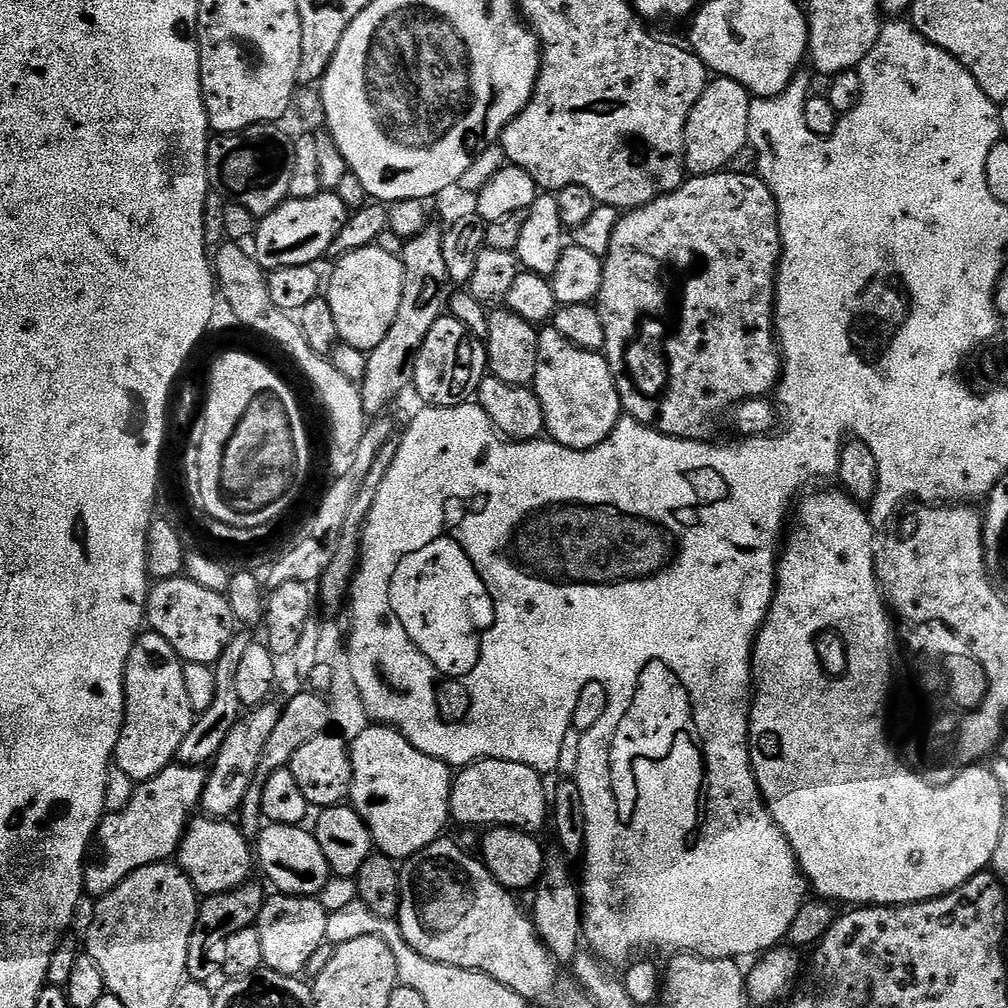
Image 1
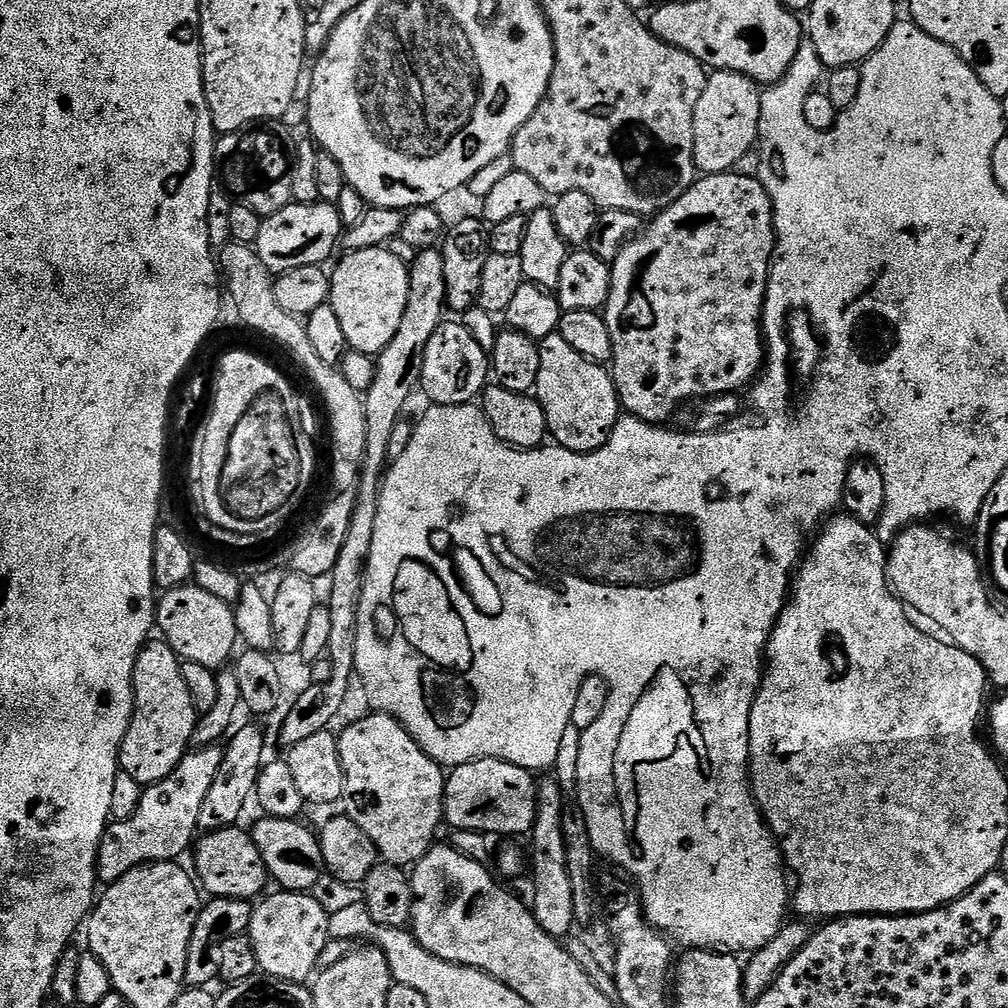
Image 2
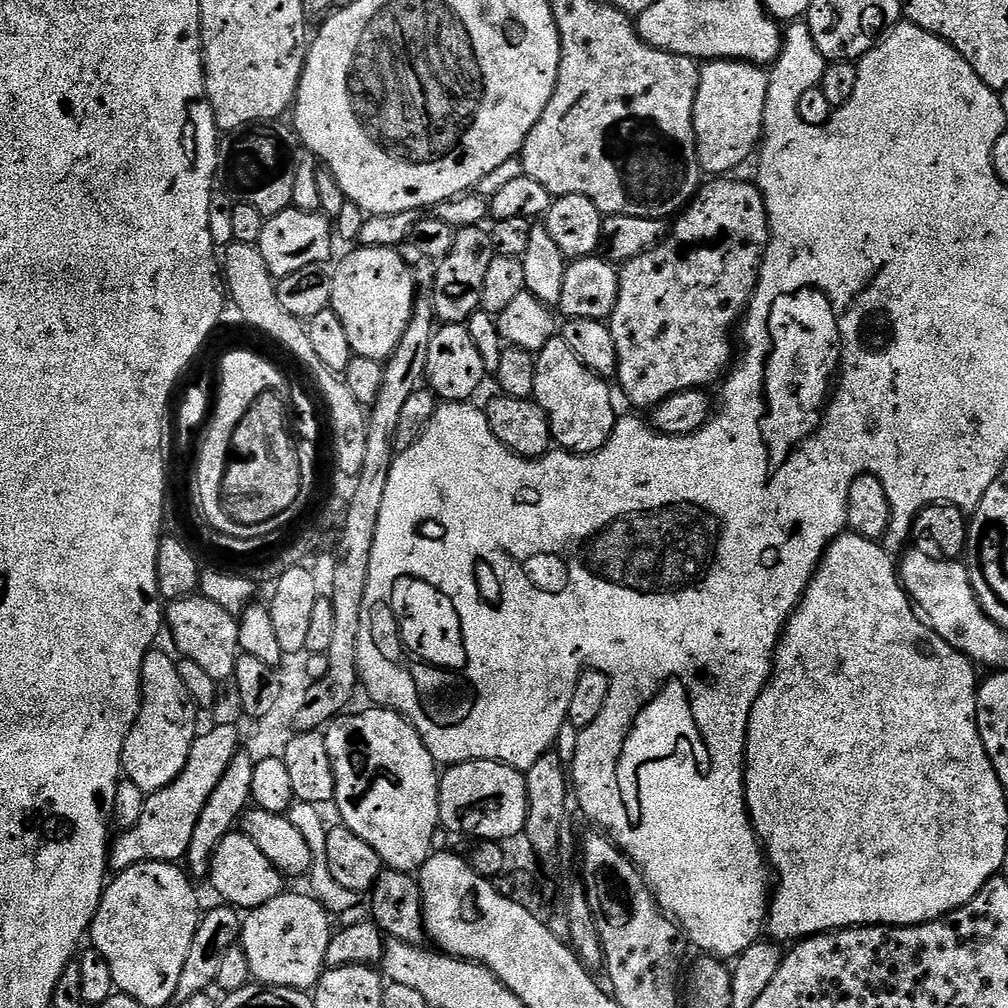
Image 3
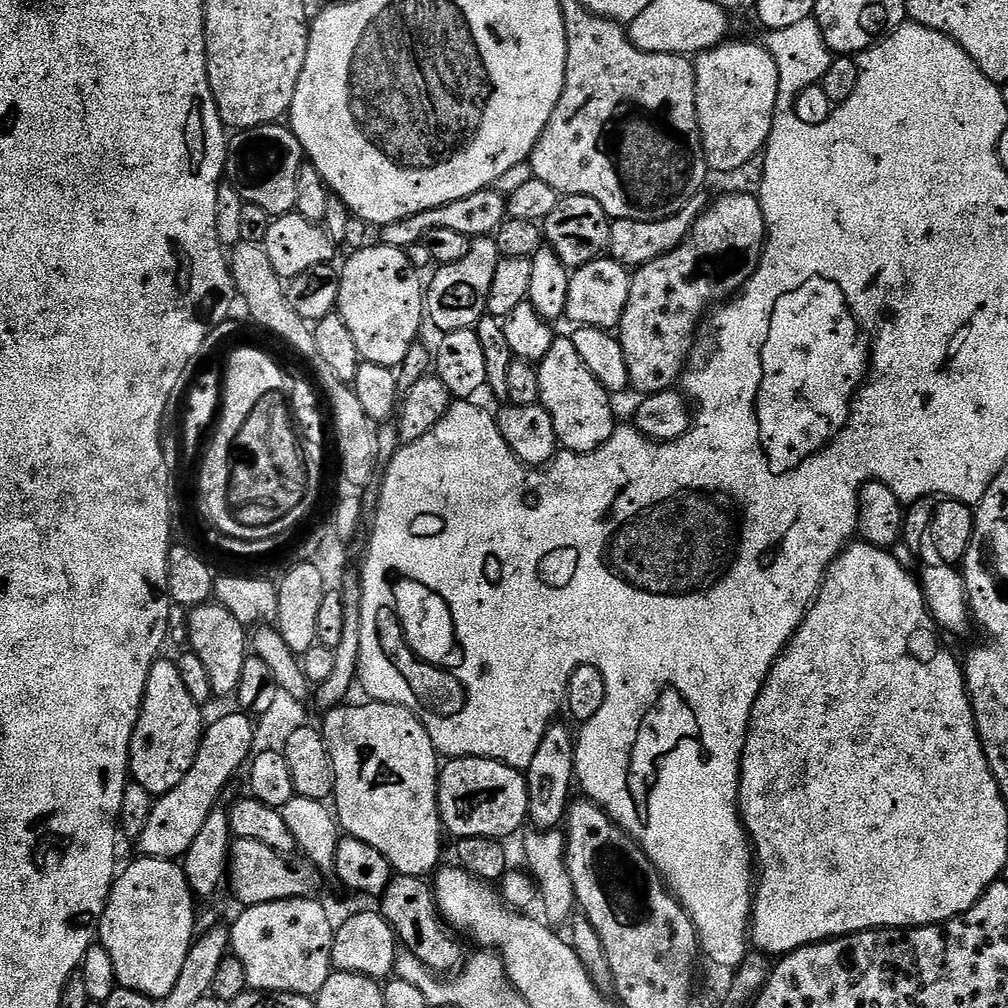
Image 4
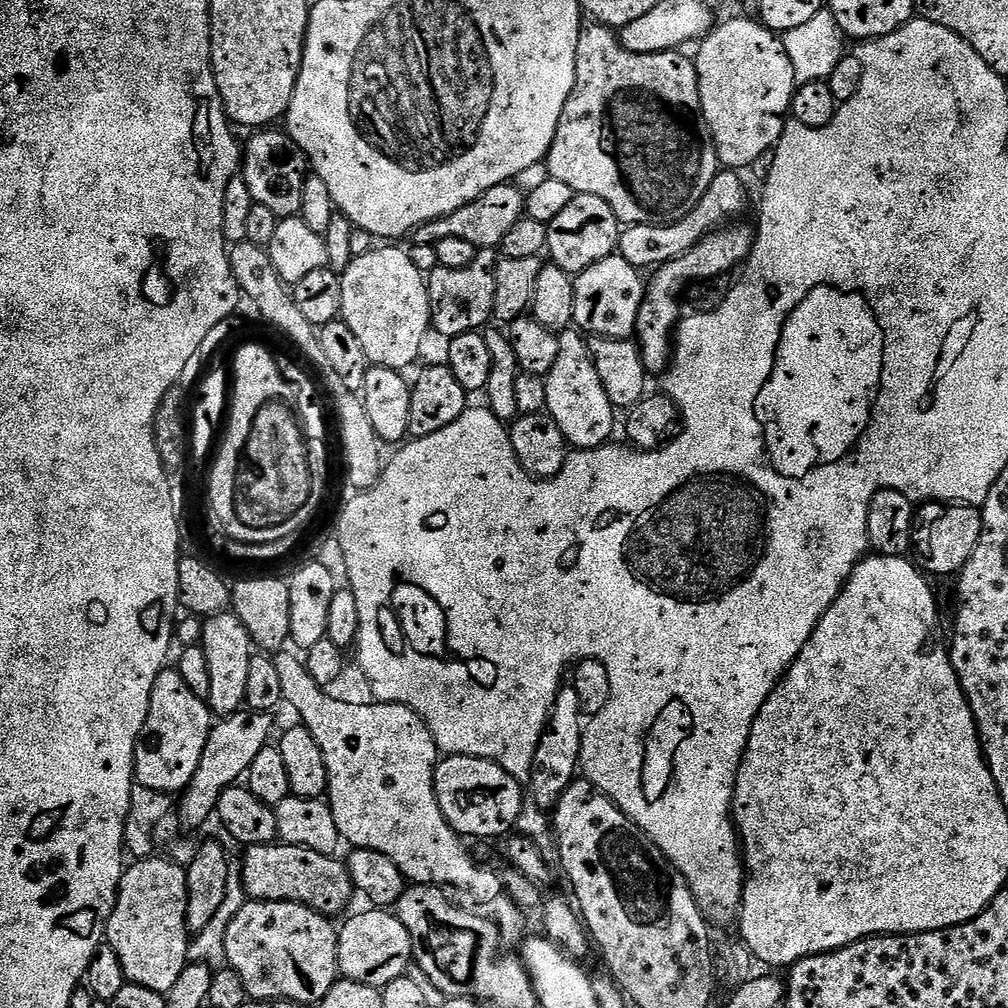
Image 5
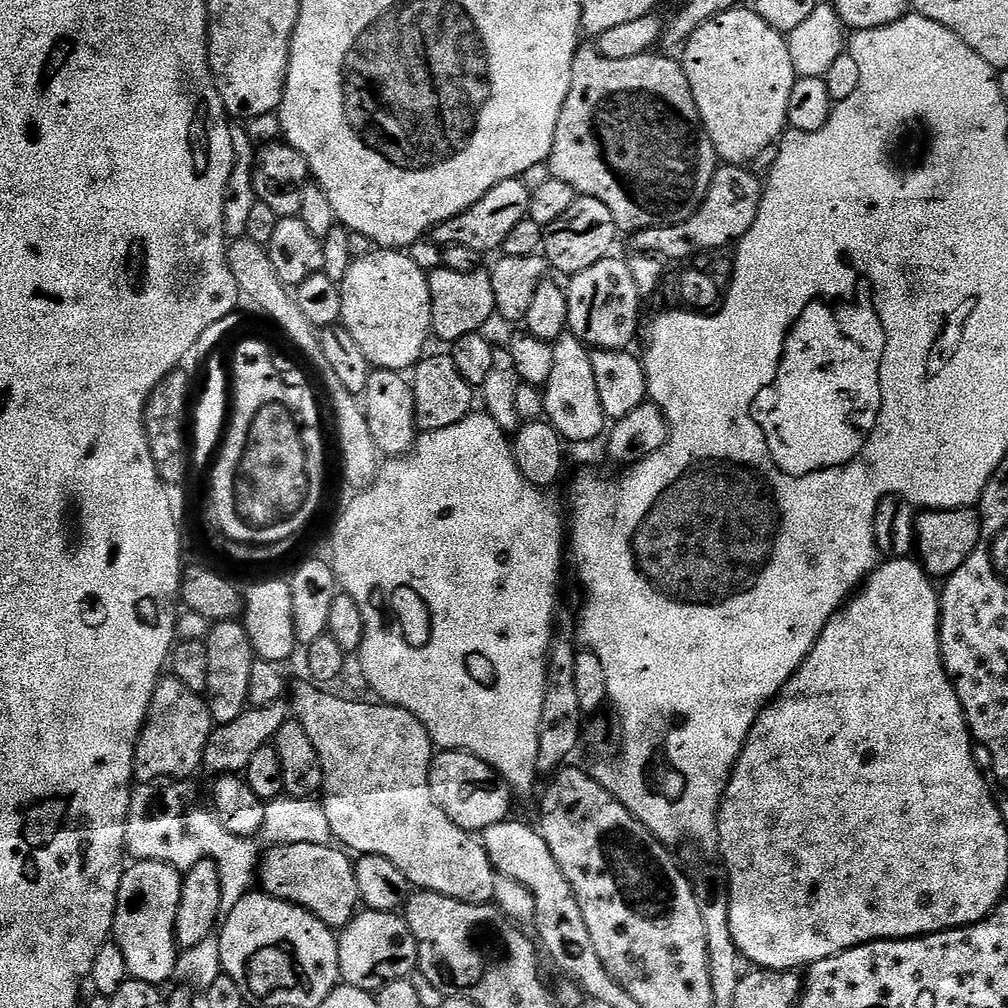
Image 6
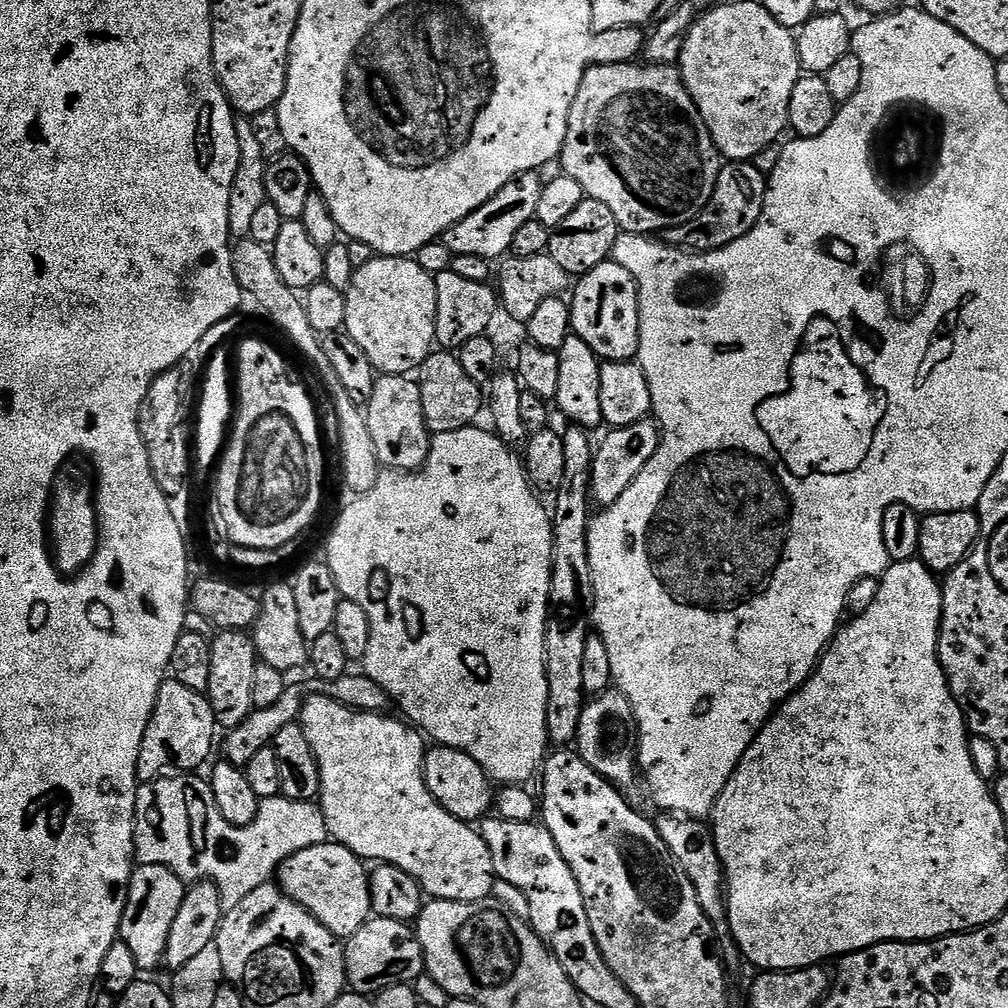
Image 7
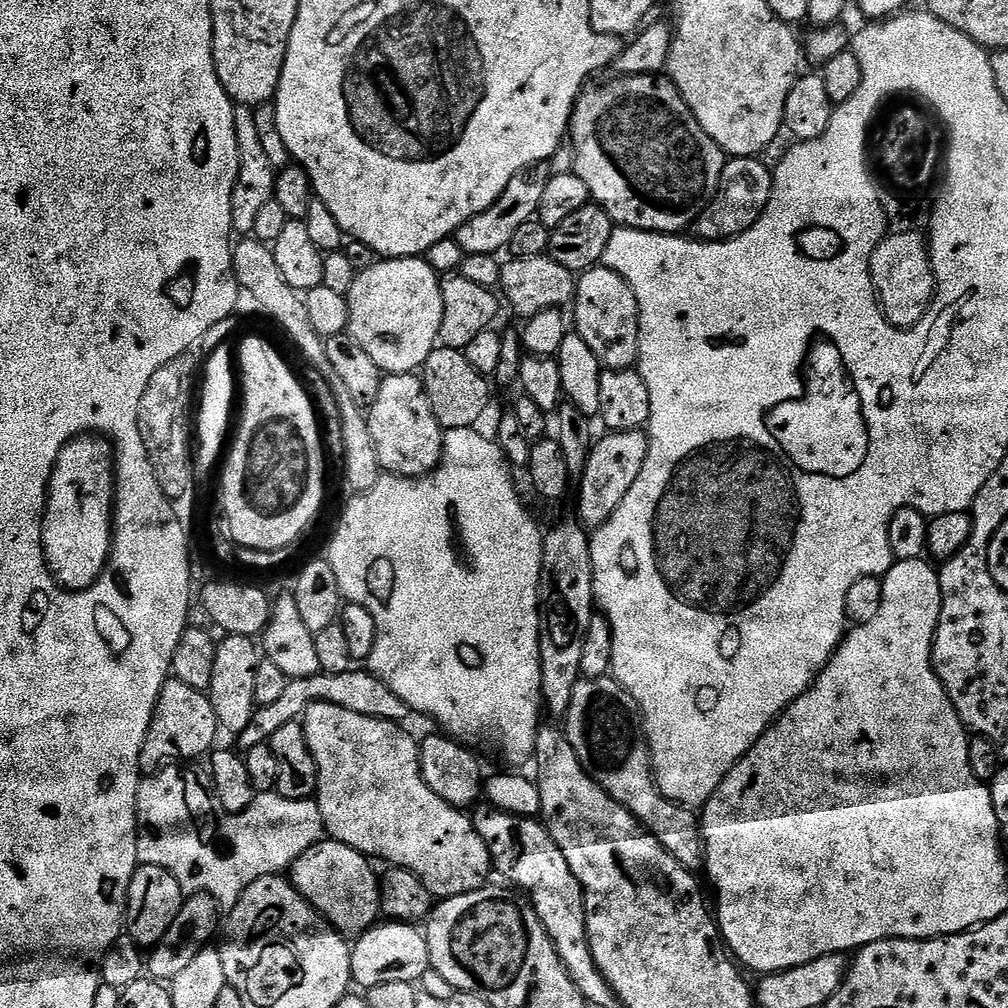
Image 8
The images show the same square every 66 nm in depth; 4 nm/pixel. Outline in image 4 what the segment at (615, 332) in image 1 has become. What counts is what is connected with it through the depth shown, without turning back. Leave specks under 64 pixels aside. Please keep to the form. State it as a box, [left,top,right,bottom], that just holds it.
[618,192,765,394]

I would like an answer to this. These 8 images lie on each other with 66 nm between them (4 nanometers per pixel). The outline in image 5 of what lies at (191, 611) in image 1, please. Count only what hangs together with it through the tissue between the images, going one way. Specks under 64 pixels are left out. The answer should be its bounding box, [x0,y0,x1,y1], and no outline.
[198,610,254,717]

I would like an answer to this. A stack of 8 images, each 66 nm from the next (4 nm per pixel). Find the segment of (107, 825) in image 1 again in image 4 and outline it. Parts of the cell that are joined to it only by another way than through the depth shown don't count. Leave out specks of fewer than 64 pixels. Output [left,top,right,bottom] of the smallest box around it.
[136,712,255,859]

